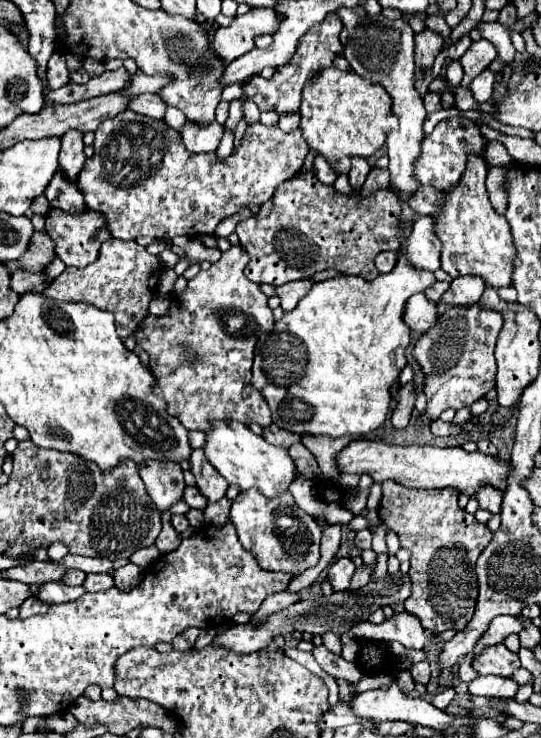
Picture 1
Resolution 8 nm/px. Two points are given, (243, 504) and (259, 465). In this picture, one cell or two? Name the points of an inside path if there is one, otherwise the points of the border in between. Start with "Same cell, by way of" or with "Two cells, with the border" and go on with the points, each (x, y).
Two cells, with the border (241, 490), (247, 491), (250, 490), (252, 487), (257, 487), (266, 497), (269, 498), (277, 497), (278, 495), (281, 495), (284, 491), (289, 490)

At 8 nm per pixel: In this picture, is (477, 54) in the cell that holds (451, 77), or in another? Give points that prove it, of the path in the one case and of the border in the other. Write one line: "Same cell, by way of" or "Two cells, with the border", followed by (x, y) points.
Two cells, with the border (459, 61), (462, 64), (464, 70), (464, 76), (462, 77), (460, 86)

